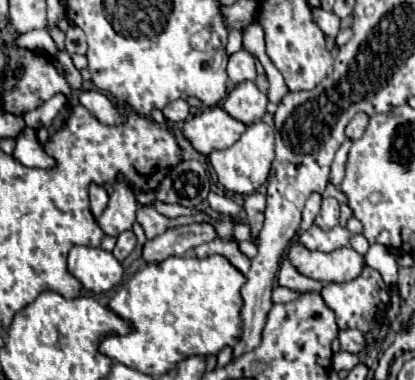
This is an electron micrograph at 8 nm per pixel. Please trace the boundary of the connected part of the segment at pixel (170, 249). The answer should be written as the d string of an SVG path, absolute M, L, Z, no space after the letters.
M209 223L171 227L143 245L143 259L147 263L161 263L171 255L185 255L189 249L195 249L215 237L217 233Z

